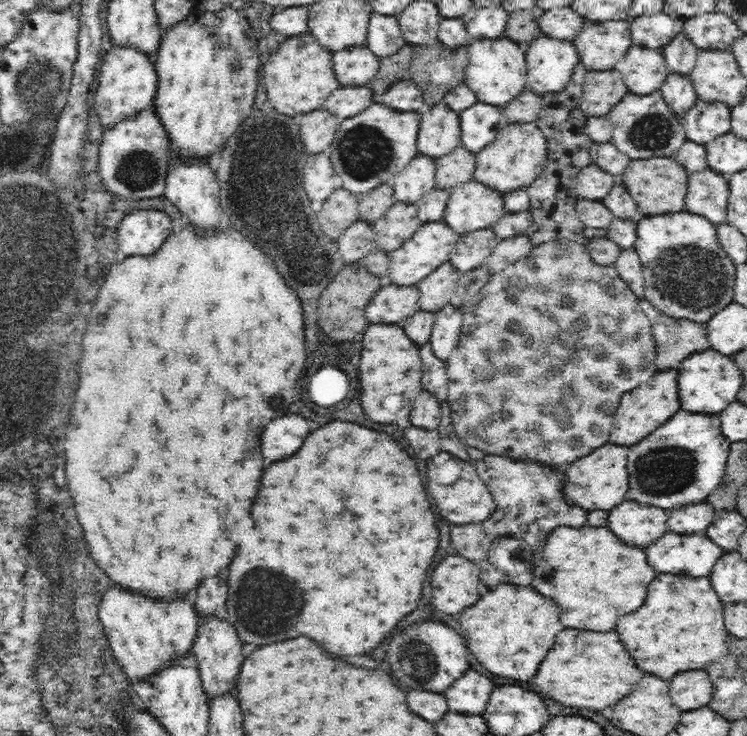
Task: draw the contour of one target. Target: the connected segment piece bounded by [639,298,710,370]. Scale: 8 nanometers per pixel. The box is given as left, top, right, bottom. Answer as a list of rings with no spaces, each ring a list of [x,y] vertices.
[[[645,298],[639,304],[648,320],[655,324],[656,368],[680,368],[682,360],[706,348],[710,348],[707,339],[707,323],[699,323],[686,318],[672,318],[654,308]]]

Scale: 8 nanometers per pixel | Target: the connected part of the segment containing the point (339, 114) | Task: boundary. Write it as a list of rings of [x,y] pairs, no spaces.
[[[369,84],[358,86],[341,85],[325,100],[324,106],[337,118],[338,124],[366,110],[374,103],[372,88]]]

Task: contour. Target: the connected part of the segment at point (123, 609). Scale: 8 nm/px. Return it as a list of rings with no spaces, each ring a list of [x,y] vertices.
[[[110,586],[105,590],[99,617],[110,648],[132,684],[138,679],[147,679],[191,650],[200,622],[194,598],[194,592],[182,600],[150,600],[142,594],[122,590],[120,586]]]

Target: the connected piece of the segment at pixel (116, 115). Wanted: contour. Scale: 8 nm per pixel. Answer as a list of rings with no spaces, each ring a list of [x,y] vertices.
[[[112,47],[103,57],[100,69],[99,86],[91,103],[94,112],[100,117],[102,130],[109,129],[127,118],[136,117],[141,110],[153,106],[158,90],[158,75],[152,56],[142,53],[136,47]]]

